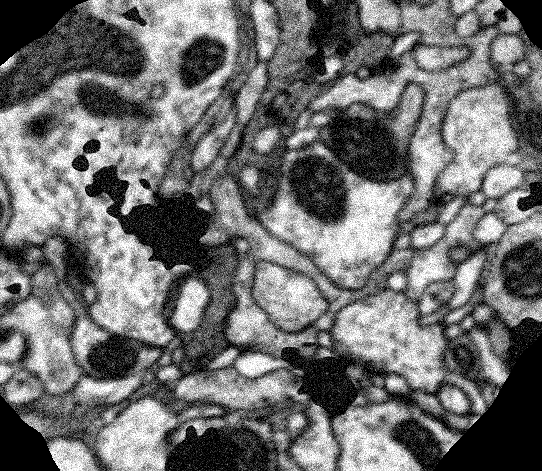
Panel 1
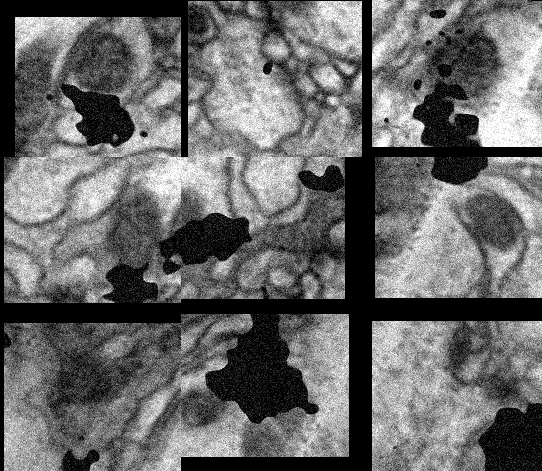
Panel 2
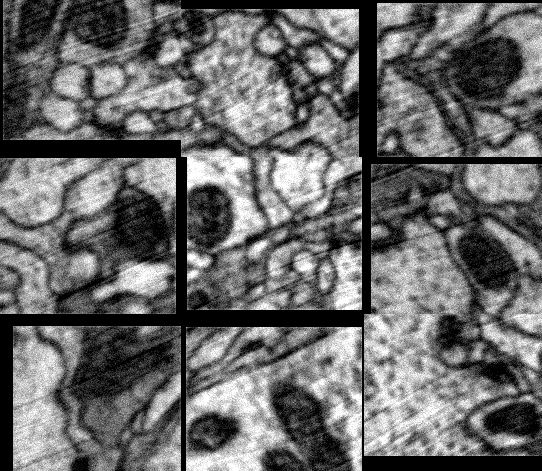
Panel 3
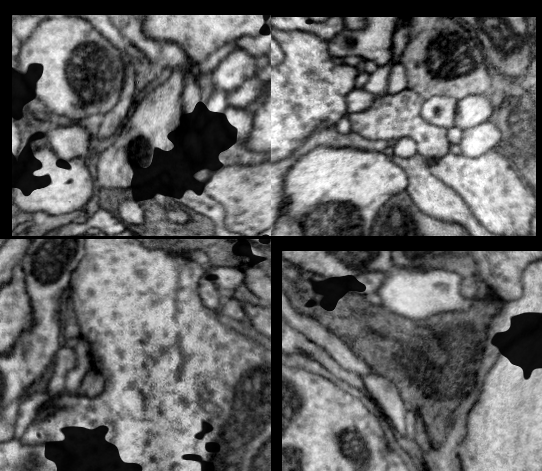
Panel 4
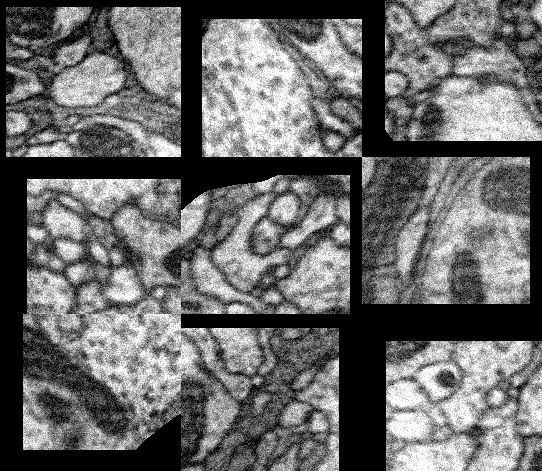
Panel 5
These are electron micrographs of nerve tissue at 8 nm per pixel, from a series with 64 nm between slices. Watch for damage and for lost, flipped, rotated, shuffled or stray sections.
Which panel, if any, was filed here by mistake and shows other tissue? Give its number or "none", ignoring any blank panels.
none

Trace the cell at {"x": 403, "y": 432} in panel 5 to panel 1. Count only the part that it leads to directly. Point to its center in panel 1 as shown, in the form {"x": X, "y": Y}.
{"x": 499, "y": 178}

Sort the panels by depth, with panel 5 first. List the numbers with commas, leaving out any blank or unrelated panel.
5, 4, 3, 2, 1

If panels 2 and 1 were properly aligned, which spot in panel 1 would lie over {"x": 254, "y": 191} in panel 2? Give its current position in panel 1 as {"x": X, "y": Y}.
{"x": 290, "y": 277}

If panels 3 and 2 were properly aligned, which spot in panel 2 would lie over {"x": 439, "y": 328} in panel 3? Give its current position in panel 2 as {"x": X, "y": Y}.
{"x": 454, "y": 340}

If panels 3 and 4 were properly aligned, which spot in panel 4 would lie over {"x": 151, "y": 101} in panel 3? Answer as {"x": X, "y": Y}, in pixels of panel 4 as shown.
{"x": 396, "y": 131}

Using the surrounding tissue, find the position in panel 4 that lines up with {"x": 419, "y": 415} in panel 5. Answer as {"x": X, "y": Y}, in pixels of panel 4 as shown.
{"x": 471, "y": 131}

